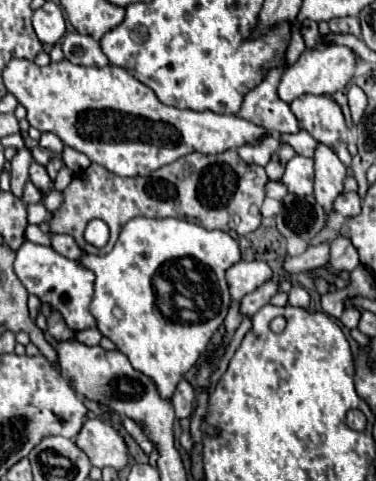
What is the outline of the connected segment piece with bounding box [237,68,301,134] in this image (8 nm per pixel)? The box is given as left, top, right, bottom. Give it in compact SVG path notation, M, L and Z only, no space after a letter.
M283 68L271 70L265 76L265 80L245 96L237 116L265 128L267 132L297 134L301 132L301 124L297 124L297 116L293 116L289 104L277 98L277 84L281 74Z

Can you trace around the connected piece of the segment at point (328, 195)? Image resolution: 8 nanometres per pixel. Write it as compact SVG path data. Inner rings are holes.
M319 144L315 150L315 200L323 206L325 214L333 212L333 202L339 194L343 194L343 182L347 176L347 168L341 164L337 154Z

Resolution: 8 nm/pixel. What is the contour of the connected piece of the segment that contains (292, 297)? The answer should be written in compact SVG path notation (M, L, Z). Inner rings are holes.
M293 286L289 292L289 304L297 308L309 308L309 294L301 286Z

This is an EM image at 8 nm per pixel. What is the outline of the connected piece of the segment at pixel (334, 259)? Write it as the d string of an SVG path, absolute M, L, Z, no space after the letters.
M339 236L337 240L331 242L331 268L335 272L351 272L353 268L359 266L359 256L357 256L357 250L353 248L351 240L349 238L343 238Z

